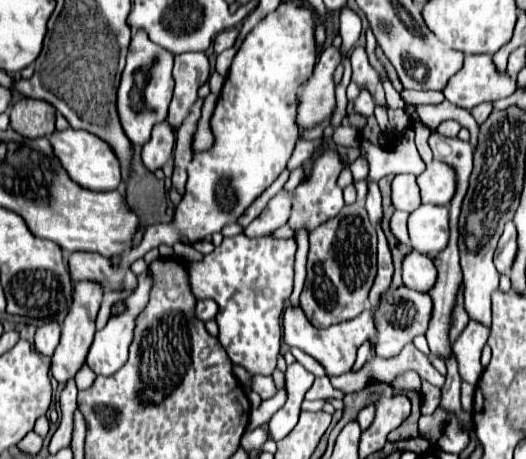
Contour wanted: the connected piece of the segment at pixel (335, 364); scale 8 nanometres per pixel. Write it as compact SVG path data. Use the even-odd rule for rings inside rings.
M287 305L285 313L283 313L283 341L289 347L299 347L301 351L305 351L307 355L315 357L327 371L327 377L339 377L345 371L353 369L355 357L357 357L357 349L363 341L369 339L369 335L373 335L375 329L375 319L373 319L373 309L365 309L357 319L353 321L345 321L345 323L337 323L333 327L327 329L317 329L313 325L307 323L305 315L301 309L293 309L291 305Z

